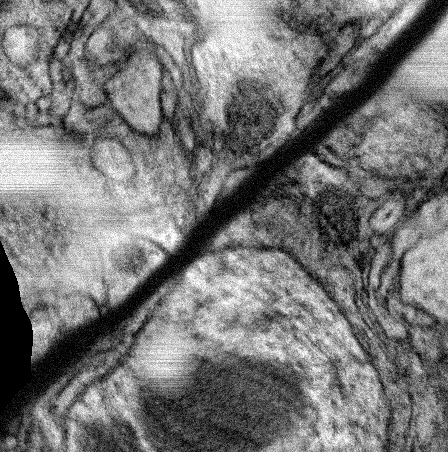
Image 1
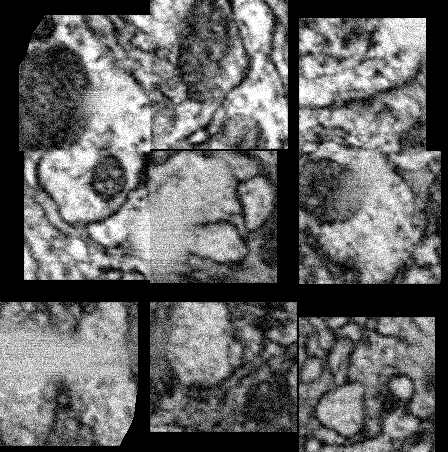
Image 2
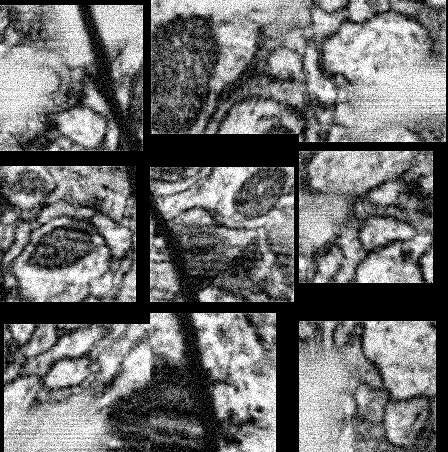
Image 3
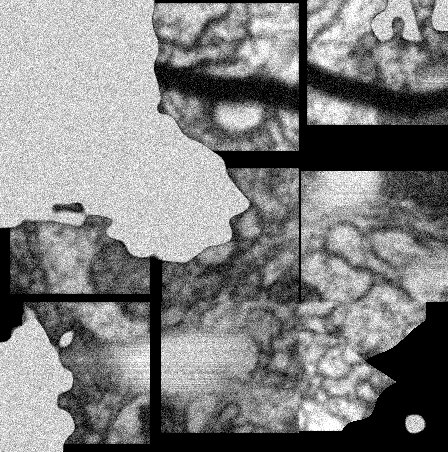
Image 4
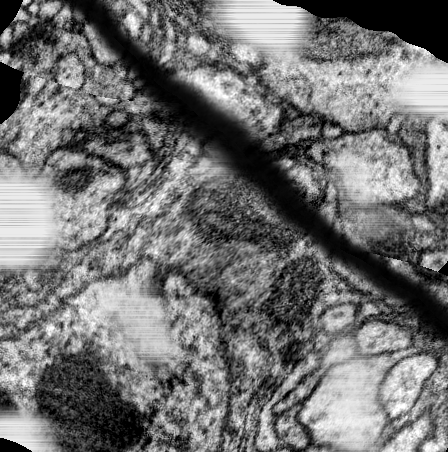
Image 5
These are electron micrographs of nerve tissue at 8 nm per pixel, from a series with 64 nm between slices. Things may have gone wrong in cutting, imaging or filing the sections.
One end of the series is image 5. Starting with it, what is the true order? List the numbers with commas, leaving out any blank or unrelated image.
5, 1, 2, 3, 4

